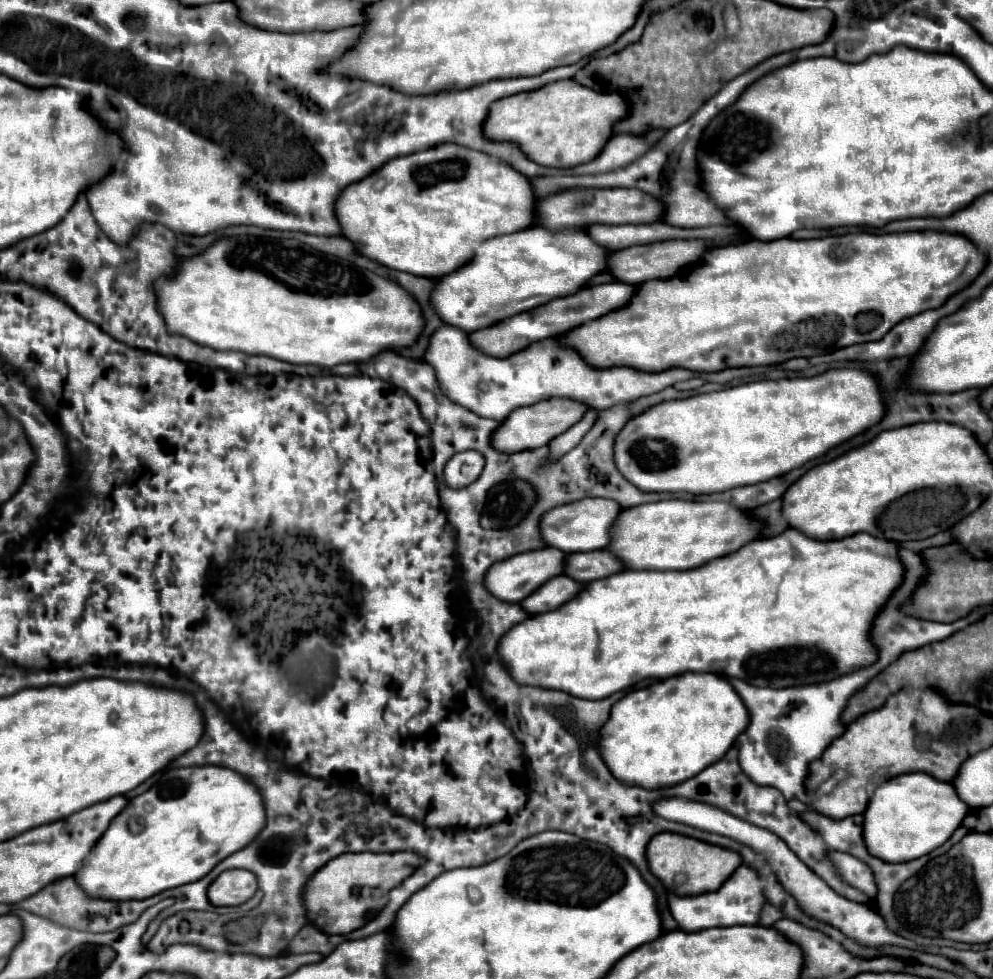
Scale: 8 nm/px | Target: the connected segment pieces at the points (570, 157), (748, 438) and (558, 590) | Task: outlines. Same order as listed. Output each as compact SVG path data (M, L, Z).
M556 81L534 91L510 95L490 105L482 121L482 135L488 141L514 143L530 161L544 167L574 167L592 161L610 137L614 121L628 111L626 99L618 93L596 93L576 81Z
M830 369L810 379L756 381L688 399L658 403L632 417L616 435L616 467L640 491L686 491L692 495L728 491L780 477L828 449L866 431L884 415L876 379L858 369Z
M556 575L554 579L548 579L542 587L538 587L538 591L530 593L520 603L520 607L528 615L552 611L552 609L560 607L562 603L570 601L580 591L580 587L582 587L582 583L576 583L574 579L570 579L566 575Z

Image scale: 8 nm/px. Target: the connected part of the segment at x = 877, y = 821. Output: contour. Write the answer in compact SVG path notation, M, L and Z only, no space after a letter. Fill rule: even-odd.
M908 773L888 779L878 787L864 811L862 833L870 855L878 855L878 859L890 863L904 863L940 847L962 823L966 813L968 805L958 799L952 783L924 773Z

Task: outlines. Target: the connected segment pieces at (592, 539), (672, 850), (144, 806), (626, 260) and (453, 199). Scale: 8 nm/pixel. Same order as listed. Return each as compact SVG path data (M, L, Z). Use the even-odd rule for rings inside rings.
M602 497L580 499L576 503L566 503L562 507L554 507L550 511L546 511L542 515L542 519L538 521L538 529L540 529L540 535L542 535L544 543L572 543L568 547L550 545L550 547L556 547L556 549L560 549L564 553L604 549L608 545L608 541L610 541L610 537L608 537L610 525L614 523L620 509L622 507L612 499L602 499Z
M658 833L654 835L654 839L650 839L648 847L646 847L646 861L650 871L662 881L662 885L674 893L674 895L700 895L700 893L708 893L708 891L716 891L722 881L734 873L734 869L740 865L740 857L728 849L716 847L716 845L708 845L704 841L686 837L686 835L678 835L678 833ZM676 875L684 875L686 881L682 885L674 885L674 877Z
M206 765L206 767L190 767L190 769L168 769L164 771L164 775L158 779L156 785L152 785L146 793L134 797L124 809L122 813L118 813L112 821L110 827L106 829L106 833L100 837L100 841L96 843L96 847L92 849L92 853L82 861L82 867L78 869L78 873L74 875L74 879L78 879L78 885L82 887L82 891L86 891L86 895L94 895L98 899L118 899L118 901L126 901L126 899L148 899L152 895L158 895L166 889L172 887L180 887L186 883L192 883L200 877L204 877L208 871L214 869L216 863L220 863L224 857L232 855L234 851L246 847L264 827L266 823L266 815L264 815L264 807L262 807L262 799L258 789L248 783L244 777L240 777L238 773L234 773L232 769L226 767L214 767L214 765Z
M662 241L662 243L640 245L640 247L626 247L620 251L612 251L608 255L606 271L614 275L616 281L624 281L630 285L638 285L648 279L666 279L678 273L680 269L694 265L704 255L706 249L708 245L704 245L702 241Z
M446 143L390 159L384 167L372 171L370 177L346 187L334 203L334 213L344 239L348 239L360 255L396 271L434 279L464 265L486 239L530 227L534 223L532 207L534 193L528 177L506 163L498 163L494 157Z

